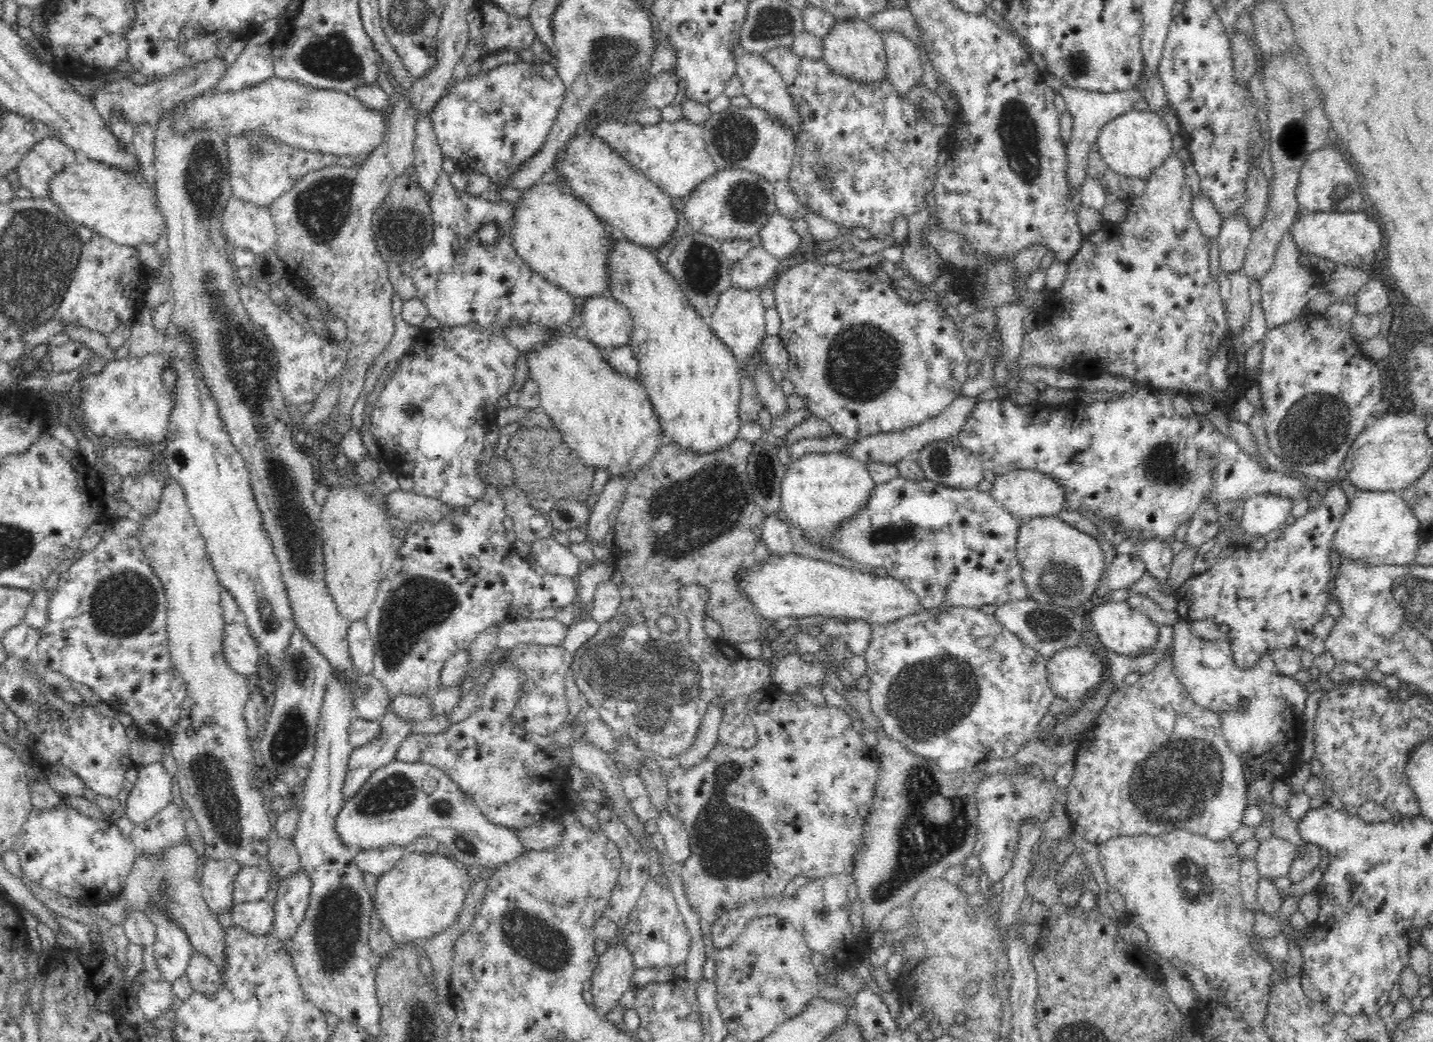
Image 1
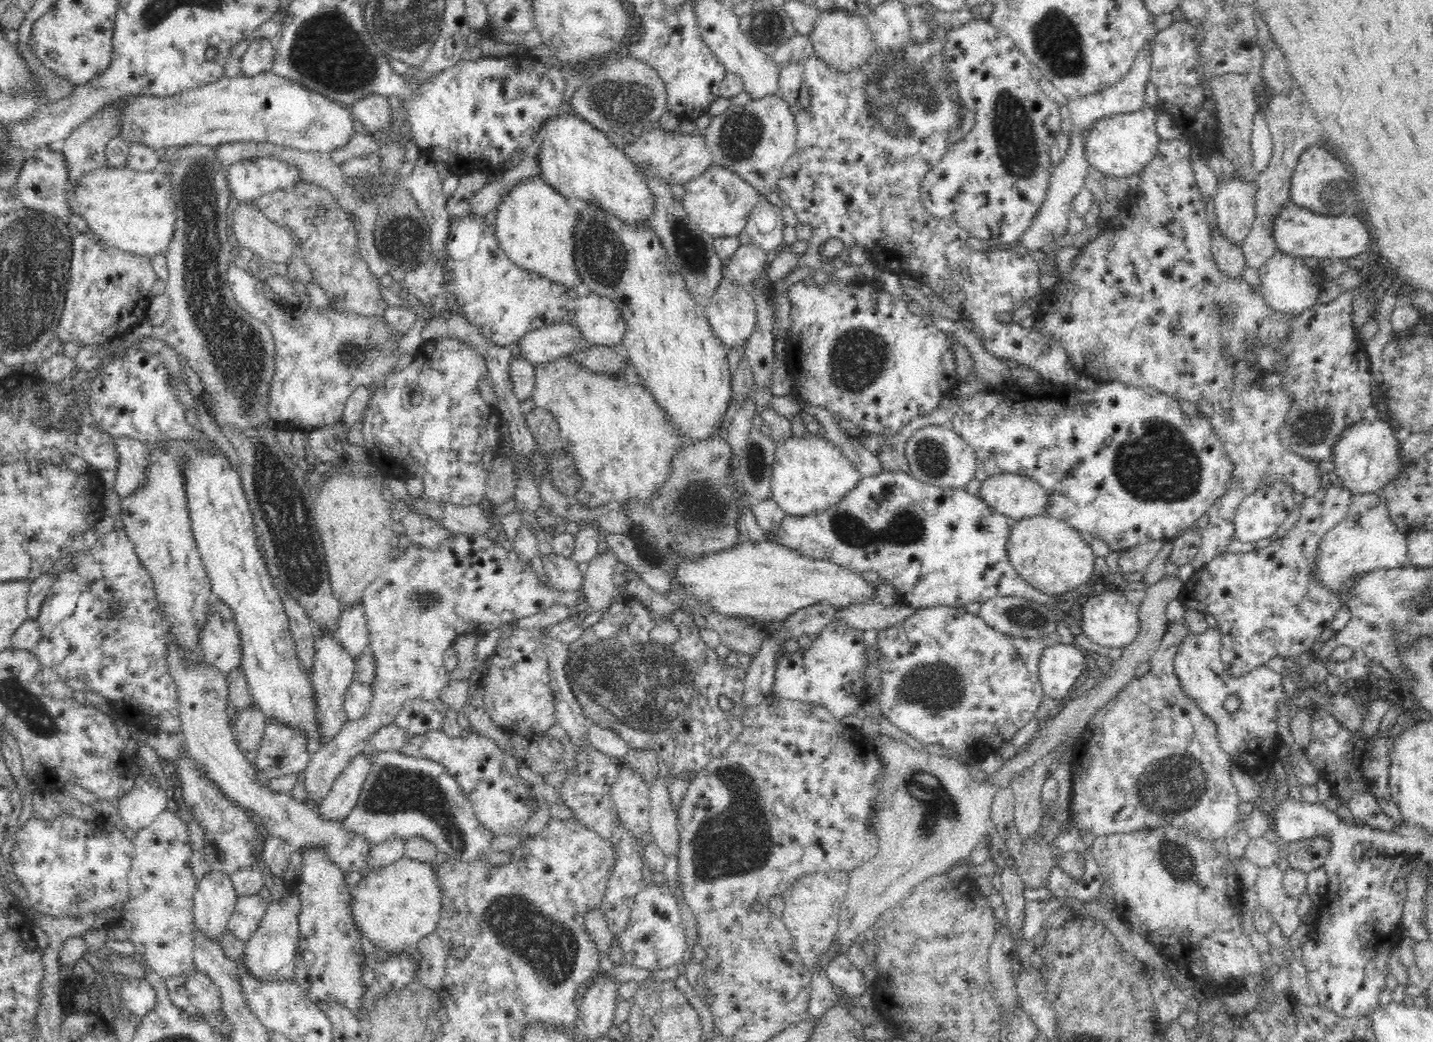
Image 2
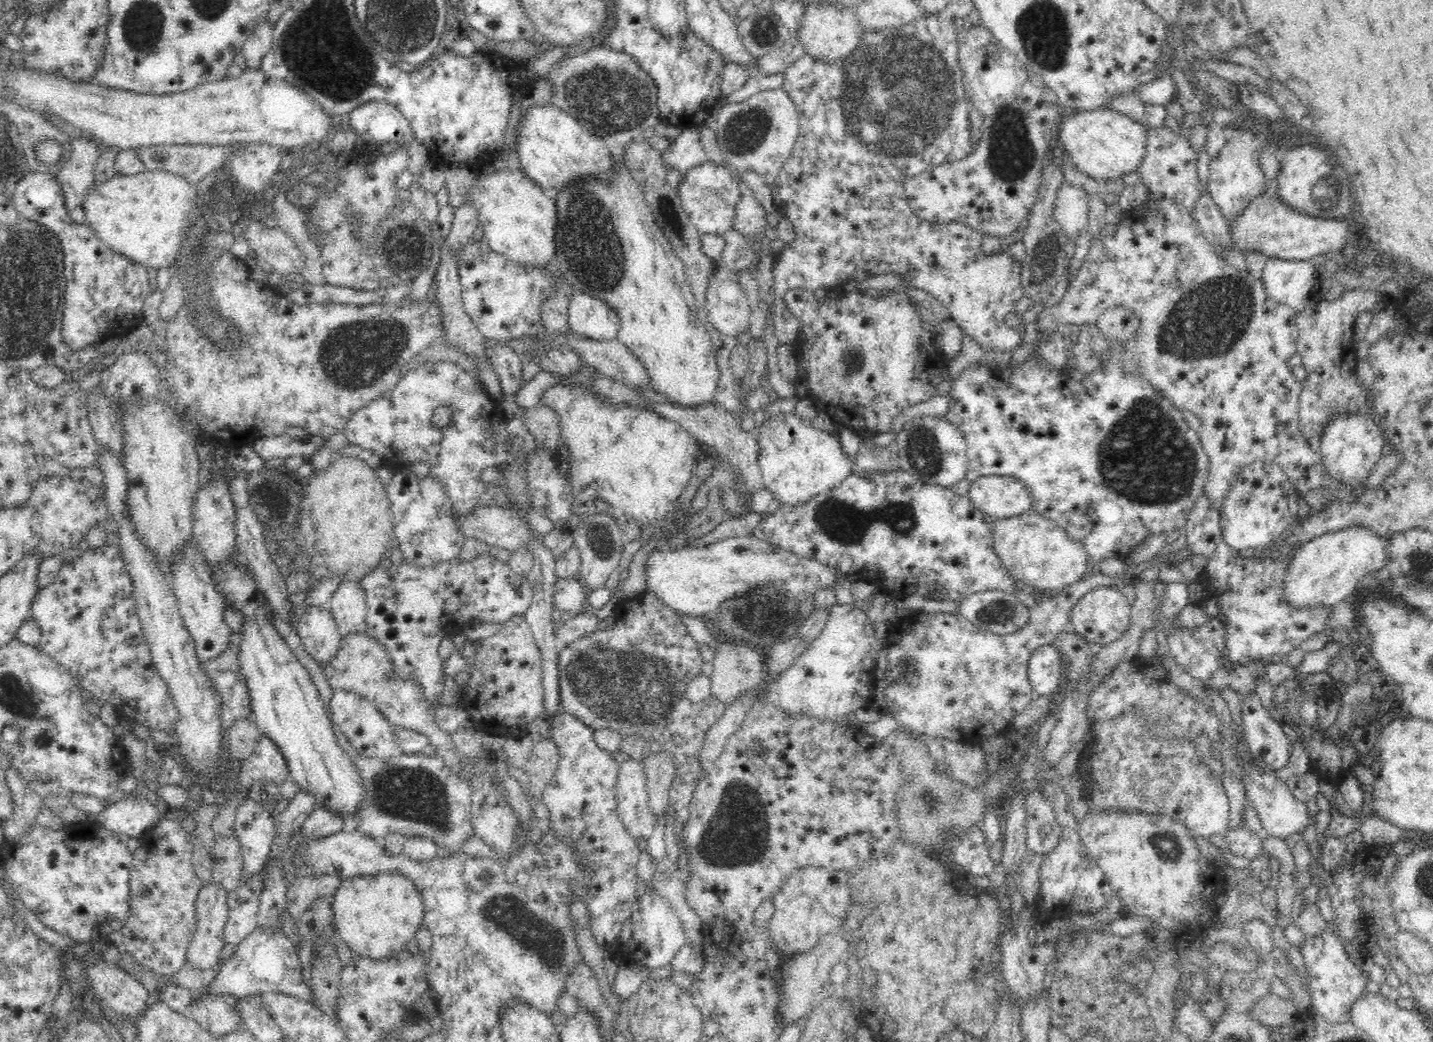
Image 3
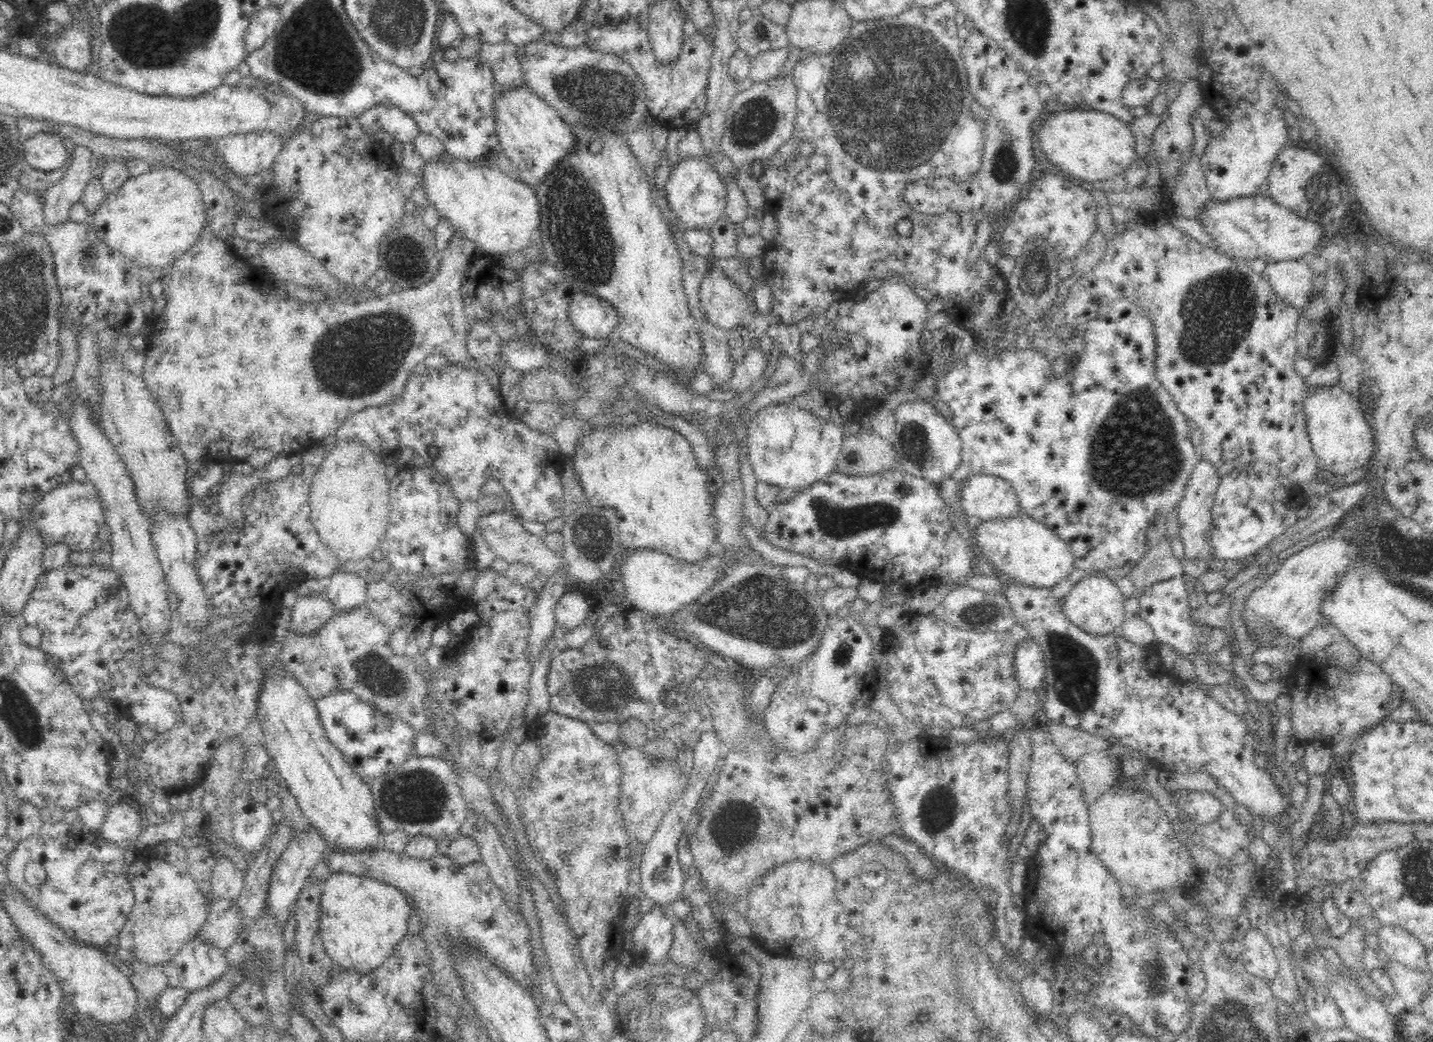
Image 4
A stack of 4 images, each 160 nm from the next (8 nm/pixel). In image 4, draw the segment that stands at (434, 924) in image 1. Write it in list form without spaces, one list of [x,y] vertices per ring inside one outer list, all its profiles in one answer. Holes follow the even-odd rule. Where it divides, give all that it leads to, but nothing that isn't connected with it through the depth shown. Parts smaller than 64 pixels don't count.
[[[323,872],[320,937],[337,970],[368,973],[379,968],[415,923],[415,907],[399,888],[366,875]]]

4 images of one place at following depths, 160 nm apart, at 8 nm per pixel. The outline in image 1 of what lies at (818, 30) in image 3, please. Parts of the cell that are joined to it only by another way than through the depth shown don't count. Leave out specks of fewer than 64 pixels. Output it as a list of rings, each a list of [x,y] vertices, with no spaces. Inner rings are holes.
[[[866,19],[839,20],[832,29],[822,37],[823,59],[830,68],[861,84],[878,84],[888,78],[885,44],[881,34]]]

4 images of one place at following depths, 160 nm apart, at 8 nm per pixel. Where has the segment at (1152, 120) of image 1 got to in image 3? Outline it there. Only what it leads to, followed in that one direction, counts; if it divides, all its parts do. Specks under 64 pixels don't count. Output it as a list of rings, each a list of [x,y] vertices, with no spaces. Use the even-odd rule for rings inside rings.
[[[1110,108],[1070,111],[1056,130],[1054,151],[1066,152],[1076,168],[1094,179],[1116,180],[1138,171],[1146,148],[1148,127]]]

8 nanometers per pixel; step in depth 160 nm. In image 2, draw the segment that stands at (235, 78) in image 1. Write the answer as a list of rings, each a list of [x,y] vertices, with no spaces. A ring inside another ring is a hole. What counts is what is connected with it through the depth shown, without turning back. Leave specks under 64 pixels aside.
[[[261,37],[252,40],[247,51],[240,58],[241,75],[258,76],[258,74],[270,71],[274,58],[274,45],[270,39]]]

